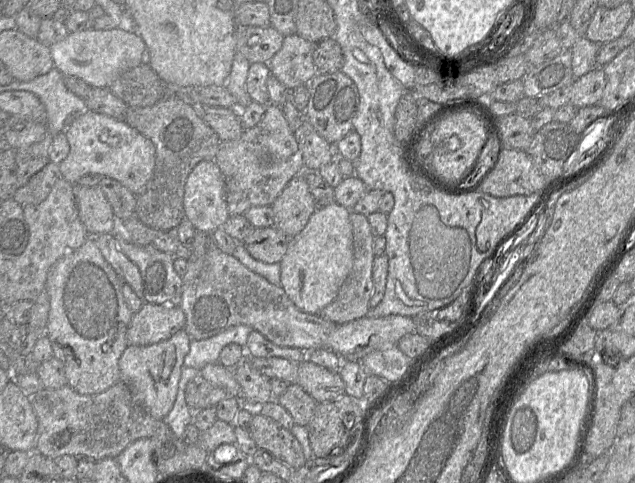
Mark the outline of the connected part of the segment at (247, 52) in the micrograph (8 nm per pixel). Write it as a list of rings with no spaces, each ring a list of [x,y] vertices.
[[[237,25],[236,53],[241,53],[250,64],[268,64],[282,46],[284,36],[272,26],[243,26]]]

